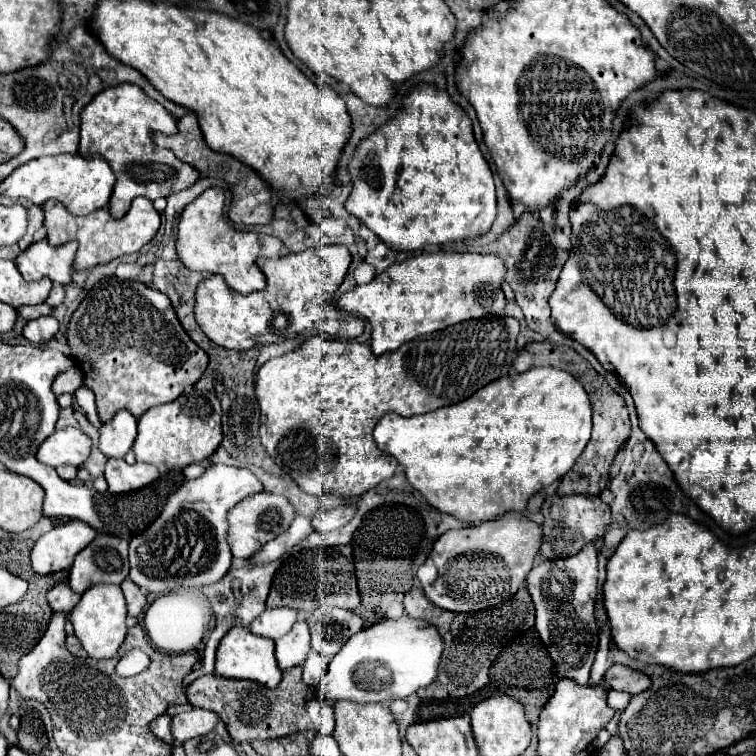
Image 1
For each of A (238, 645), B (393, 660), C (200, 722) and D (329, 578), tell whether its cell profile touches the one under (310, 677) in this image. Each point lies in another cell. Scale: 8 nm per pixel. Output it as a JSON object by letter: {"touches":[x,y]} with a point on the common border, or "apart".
{"A":"apart","B":{"touches":[325,673]},"C":"apart","D":"apart"}

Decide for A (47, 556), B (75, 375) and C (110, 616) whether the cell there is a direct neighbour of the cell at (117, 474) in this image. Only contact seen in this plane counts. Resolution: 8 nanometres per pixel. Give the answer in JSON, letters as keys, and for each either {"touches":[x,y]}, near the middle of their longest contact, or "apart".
{"A":"apart","B":"apart","C":"apart"}

